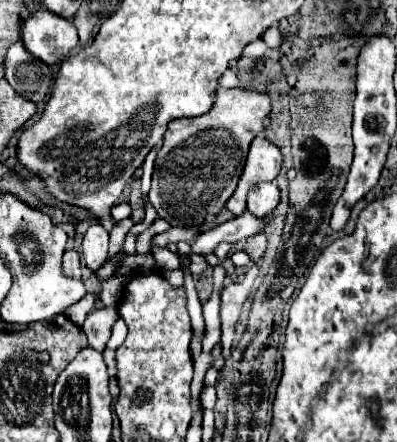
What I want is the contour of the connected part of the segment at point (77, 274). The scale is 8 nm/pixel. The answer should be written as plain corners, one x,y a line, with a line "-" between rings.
75,250
65,252
63,256
63,272
71,278
81,278
81,264
79,264
79,254

